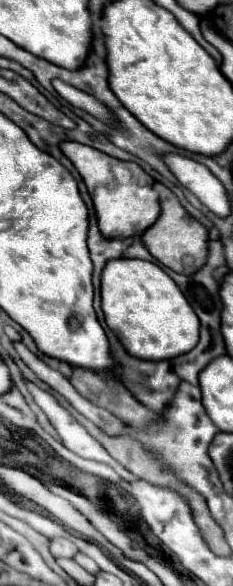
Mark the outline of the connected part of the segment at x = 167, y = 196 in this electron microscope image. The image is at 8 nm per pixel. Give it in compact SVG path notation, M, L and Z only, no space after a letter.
M155 183L153 187L159 193L161 213L159 213L157 221L143 233L143 237L141 237L143 245L165 267L173 269L175 273L191 275L193 271L197 271L205 265L205 259L207 259L207 231L199 221L195 221L191 215L187 215L187 211L181 207L177 197L165 185Z

